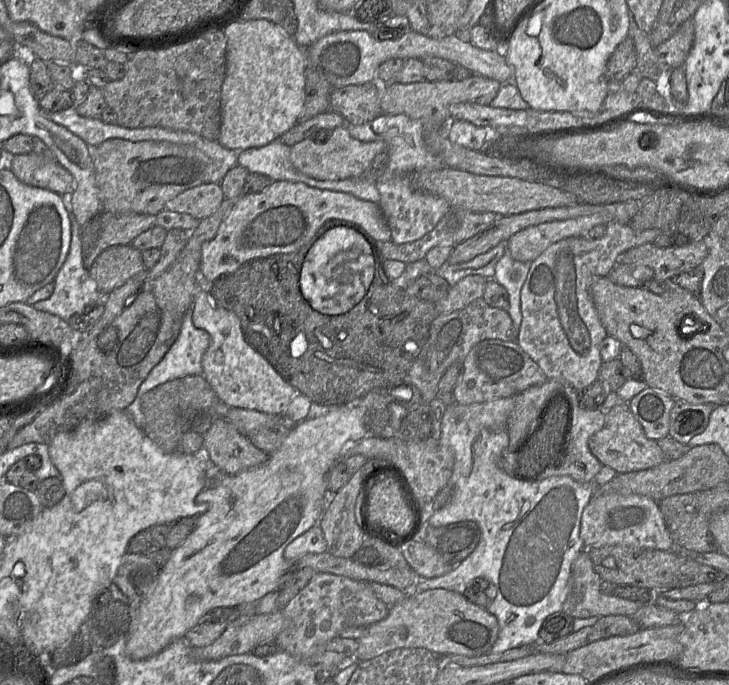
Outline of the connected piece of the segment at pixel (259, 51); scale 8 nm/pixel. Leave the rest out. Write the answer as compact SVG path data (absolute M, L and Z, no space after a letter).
M240 20L224 31L227 38L226 74L221 88L219 143L242 151L265 146L291 129L305 101L307 57L293 37L265 20Z

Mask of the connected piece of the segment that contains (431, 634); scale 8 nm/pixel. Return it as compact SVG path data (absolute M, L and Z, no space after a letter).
M430 589L418 593L407 592L408 596L401 602L389 606L387 616L367 627L366 633L358 639L355 660L362 662L373 659L386 652L399 648L425 648L438 657L461 655L475 657L491 652L499 633L499 624L494 615L472 602L463 593L446 590Z

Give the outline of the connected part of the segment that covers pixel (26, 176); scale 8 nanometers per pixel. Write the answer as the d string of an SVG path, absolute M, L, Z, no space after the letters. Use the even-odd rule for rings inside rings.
M35 151L14 155L10 170L21 182L48 189L62 197L69 197L75 187L75 180L67 169L55 159L38 156Z

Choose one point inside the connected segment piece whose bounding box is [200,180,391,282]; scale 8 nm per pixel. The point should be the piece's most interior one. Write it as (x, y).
(284, 217)

